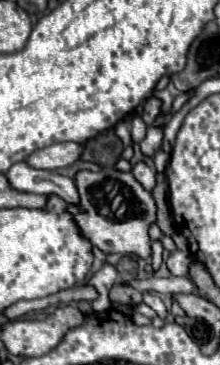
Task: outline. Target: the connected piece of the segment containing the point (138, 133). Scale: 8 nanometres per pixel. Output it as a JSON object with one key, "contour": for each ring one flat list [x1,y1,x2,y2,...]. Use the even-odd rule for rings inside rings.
{"contour":[[135,111,130,113,131,116,131,138,133,142,140,142,145,137,147,130,146,124,143,122,140,115]]}

